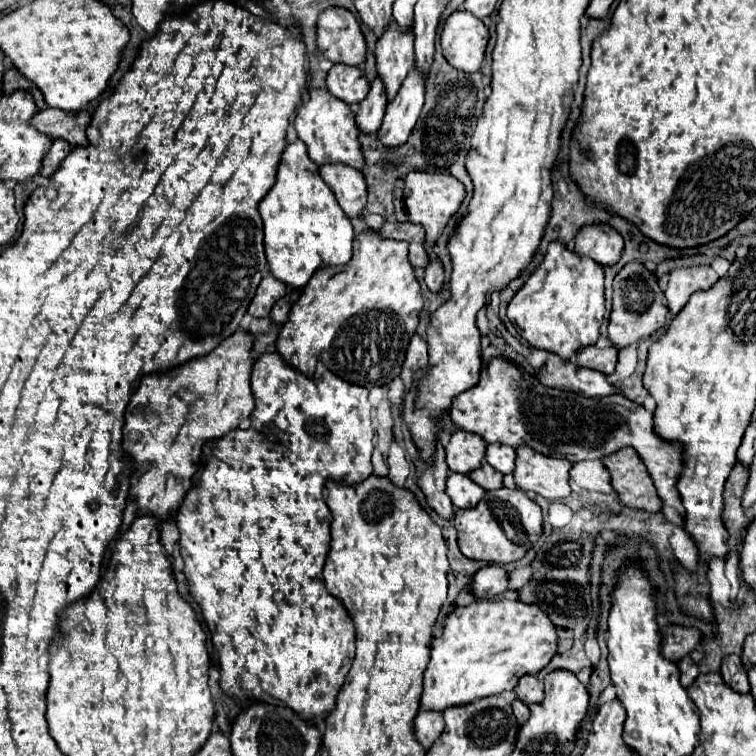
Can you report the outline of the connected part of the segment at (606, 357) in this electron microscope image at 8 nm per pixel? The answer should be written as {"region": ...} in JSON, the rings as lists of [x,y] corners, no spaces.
{"region":[[[589,345],[589,347],[583,347],[581,351],[577,351],[575,363],[581,367],[589,367],[589,369],[603,371],[603,373],[611,375],[615,371],[615,363],[617,363],[617,349]]]}

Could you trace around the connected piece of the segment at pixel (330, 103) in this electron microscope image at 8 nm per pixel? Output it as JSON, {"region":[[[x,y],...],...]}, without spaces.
{"region":[[[311,89],[309,99],[297,107],[293,125],[295,125],[297,137],[307,145],[309,159],[313,159],[317,165],[343,163],[343,165],[355,167],[359,171],[365,165],[365,157],[361,155],[359,127],[355,121],[355,113],[349,109],[349,105],[345,101],[333,97],[329,91]]]}

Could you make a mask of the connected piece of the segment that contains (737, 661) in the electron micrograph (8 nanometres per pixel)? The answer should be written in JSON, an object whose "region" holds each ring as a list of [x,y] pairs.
{"region":[[[727,655],[721,663],[721,677],[723,681],[737,693],[743,693],[743,695],[749,695],[751,687],[749,687],[749,681],[747,681],[747,671],[741,663],[741,657],[739,655]]]}

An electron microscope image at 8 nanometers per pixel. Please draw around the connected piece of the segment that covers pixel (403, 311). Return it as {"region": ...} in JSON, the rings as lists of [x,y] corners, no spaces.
{"region":[[[365,229],[355,237],[353,257],[345,267],[321,267],[313,279],[301,291],[297,303],[293,303],[287,323],[281,327],[277,337],[277,353],[299,369],[305,375],[313,375],[315,371],[315,357],[319,357],[331,371],[337,371],[341,379],[361,385],[361,387],[375,387],[375,385],[389,385],[393,377],[401,373],[401,365],[397,363],[397,353],[409,345],[417,325],[419,313],[423,309],[421,287],[415,277],[413,265],[407,259],[405,243],[397,239],[381,237],[375,229]]]}

